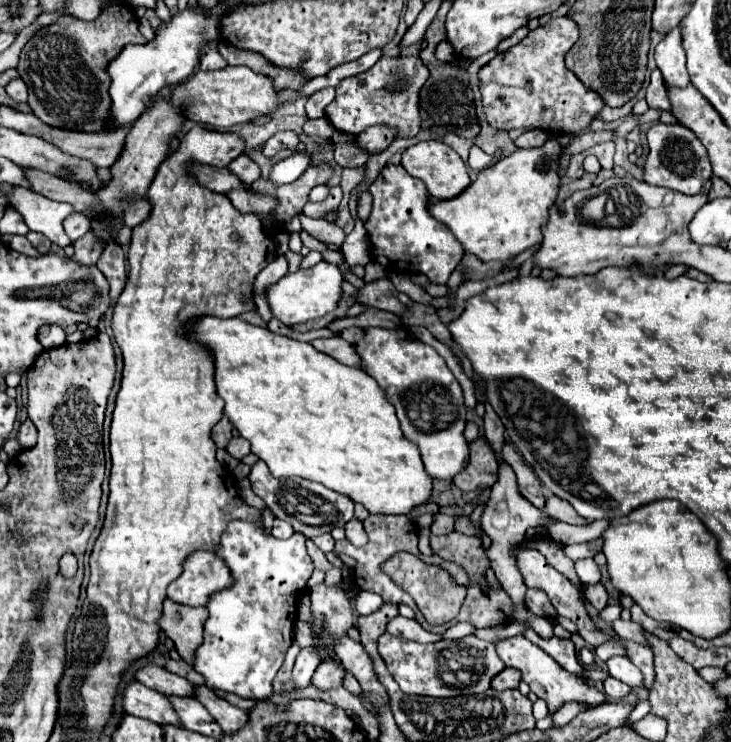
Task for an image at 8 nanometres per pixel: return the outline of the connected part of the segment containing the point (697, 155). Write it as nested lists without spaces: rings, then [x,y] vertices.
[[[657,122],[647,132],[649,154],[643,166],[643,182],[653,186],[665,186],[683,194],[699,194],[703,184],[711,176],[711,162],[703,142],[681,122],[663,124]]]

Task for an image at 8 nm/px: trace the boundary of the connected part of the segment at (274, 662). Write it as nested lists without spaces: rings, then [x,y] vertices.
[[[231,520],[221,536],[215,554],[225,560],[231,570],[233,584],[209,596],[207,612],[209,618],[203,630],[203,642],[197,646],[193,656],[193,668],[205,678],[211,690],[223,690],[241,698],[265,700],[273,694],[271,682],[283,664],[287,648],[293,644],[293,624],[297,618],[297,598],[305,590],[307,580],[313,574],[313,562],[305,550],[305,536],[295,532],[289,540],[279,540],[265,532],[263,524]]]

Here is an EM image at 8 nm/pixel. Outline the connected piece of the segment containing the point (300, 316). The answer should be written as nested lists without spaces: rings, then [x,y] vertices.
[[[321,260],[319,264],[315,264],[307,270],[299,270],[295,274],[285,274],[277,284],[269,286],[267,302],[271,306],[271,312],[283,324],[299,324],[299,322],[315,320],[329,312],[335,312],[339,306],[339,300],[343,296],[341,284],[343,284],[343,272],[339,270],[339,266]]]

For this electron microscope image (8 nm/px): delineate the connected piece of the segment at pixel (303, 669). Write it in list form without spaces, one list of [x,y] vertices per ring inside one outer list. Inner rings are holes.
[[[303,648],[295,660],[295,666],[293,666],[295,690],[303,690],[311,684],[311,676],[317,666],[319,666],[319,658],[315,658],[315,650]]]

